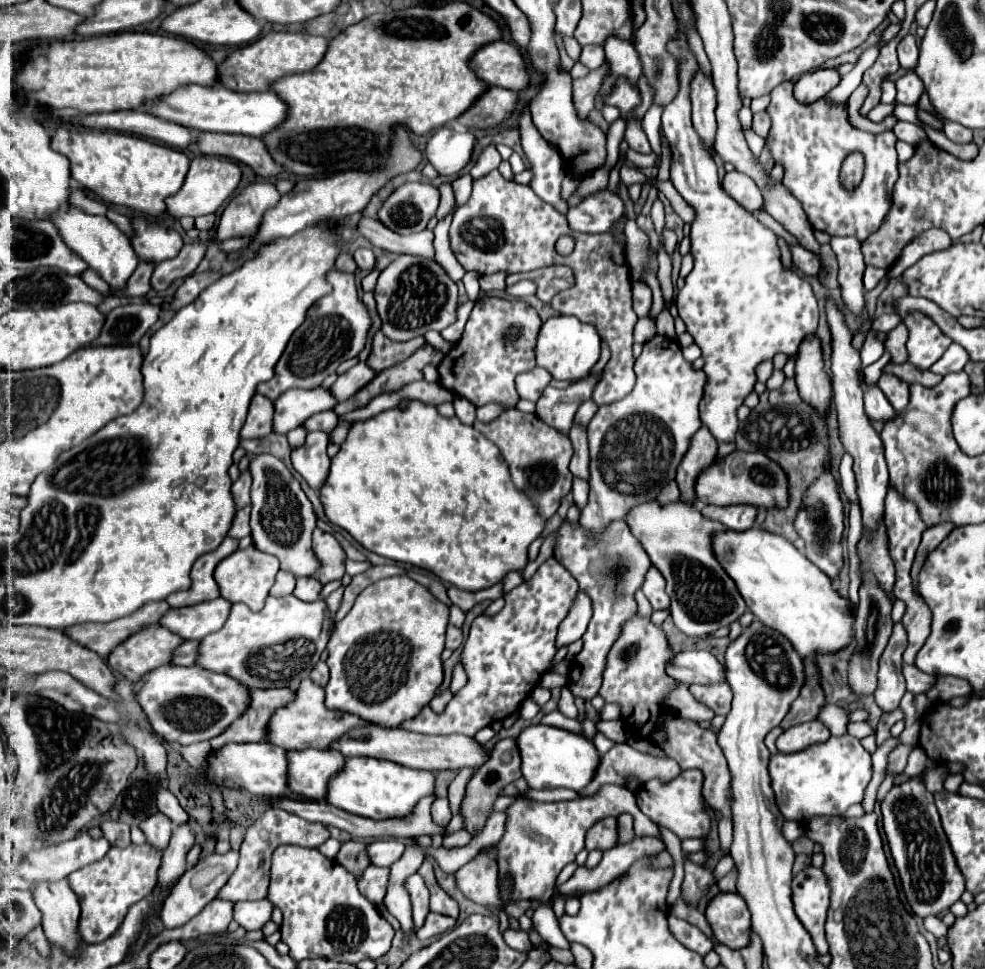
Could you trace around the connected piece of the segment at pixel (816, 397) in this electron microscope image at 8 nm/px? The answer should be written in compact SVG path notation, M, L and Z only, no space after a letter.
M812 335L806 343L802 343L798 351L796 383L798 383L800 397L806 403L810 403L812 407L818 407L818 411L830 409L832 385L830 385L828 375L824 373L822 349L816 335Z

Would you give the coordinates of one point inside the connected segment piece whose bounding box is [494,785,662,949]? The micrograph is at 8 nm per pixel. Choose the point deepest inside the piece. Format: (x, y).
(540, 839)

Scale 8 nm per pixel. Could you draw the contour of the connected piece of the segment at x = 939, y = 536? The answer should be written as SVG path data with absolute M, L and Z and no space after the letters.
M942 523L942 527L930 527L930 531L924 531L922 533L922 541L920 541L920 547L918 547L918 553L916 553L916 559L914 559L914 565L912 565L912 585L914 585L914 593L920 595L918 591L918 573L928 557L930 551L934 551L940 541L954 529L952 523Z

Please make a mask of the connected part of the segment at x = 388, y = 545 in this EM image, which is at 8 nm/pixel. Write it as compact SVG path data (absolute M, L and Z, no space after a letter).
M416 399L408 401L406 407L394 407L394 409L378 413L376 417L372 417L368 421L352 423L346 441L340 445L340 451L332 457L330 473L324 481L324 485L320 487L318 495L320 495L320 503L324 507L326 517L334 525L346 529L364 549L368 549L376 555L382 555L386 559L392 559L392 561L424 567L424 569L436 573L442 581L452 583L466 591L480 591L480 589L492 587L494 583L502 581L508 571L522 571L524 565L528 563L530 543L536 537L540 537L544 531L544 523L542 523L542 519L538 519L538 513L534 511L534 505L530 503L530 499L526 499L526 495L522 495L522 491L518 491L512 485L508 465L502 459L498 447L494 443L490 443L486 437L482 437L472 425L462 423L458 417L444 417L438 413L436 405L432 405L432 403L426 405Z

